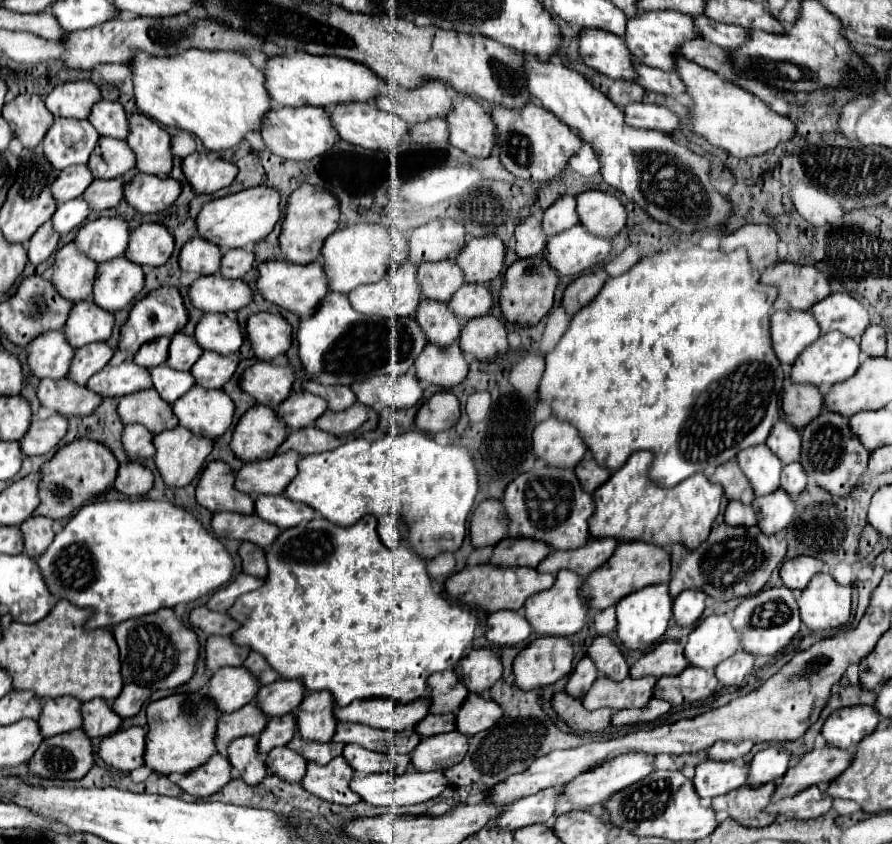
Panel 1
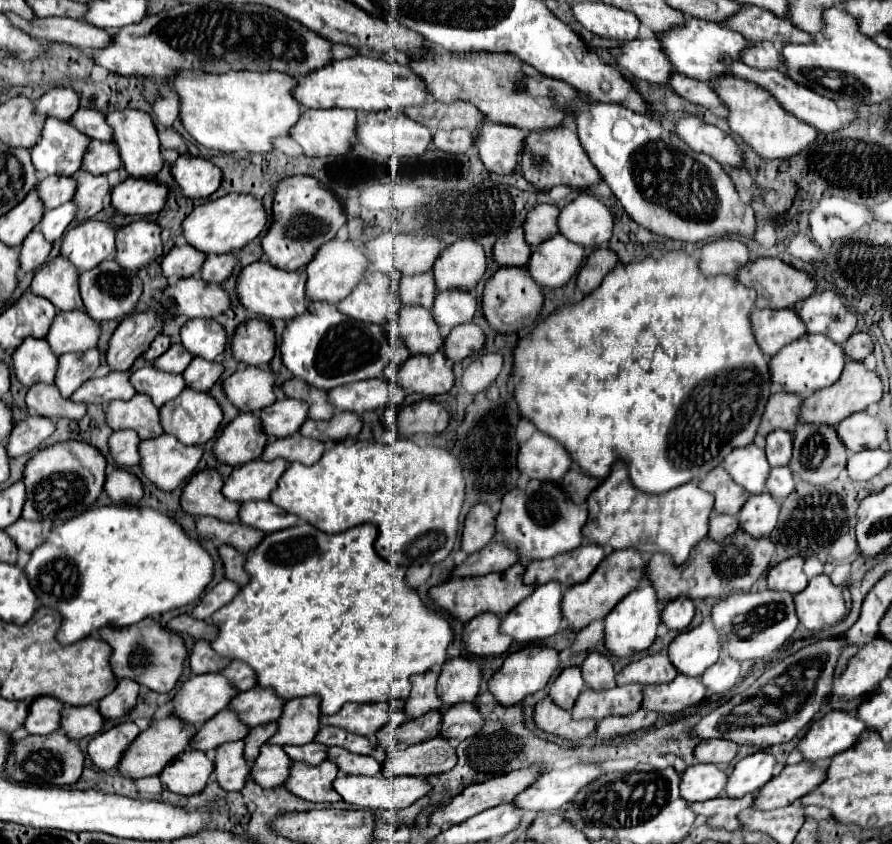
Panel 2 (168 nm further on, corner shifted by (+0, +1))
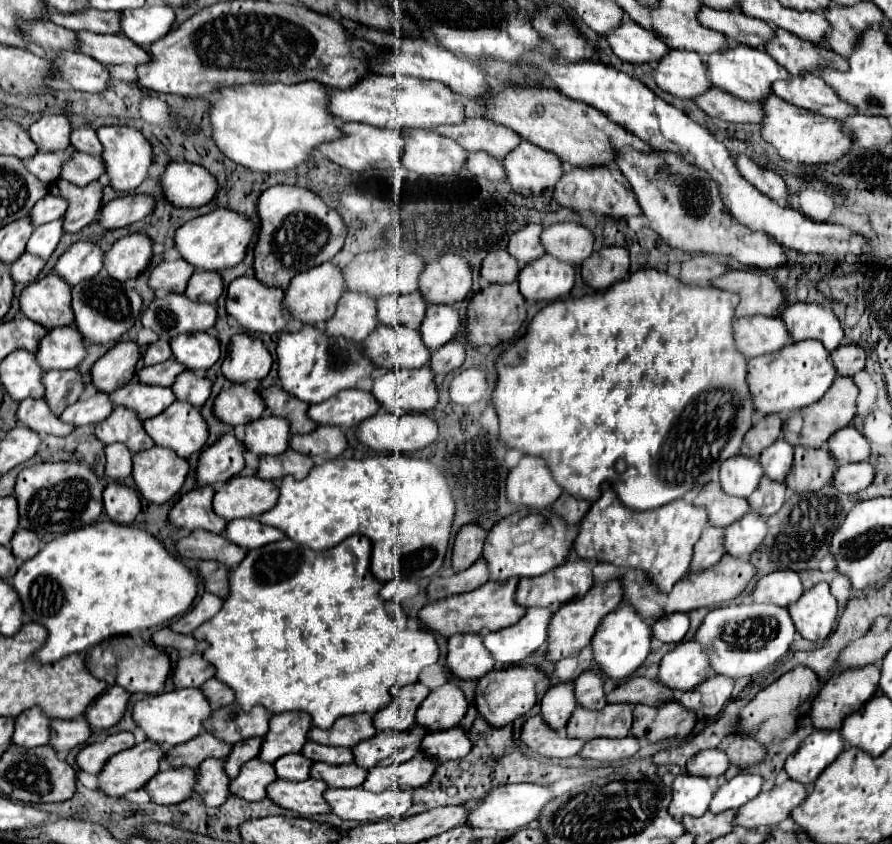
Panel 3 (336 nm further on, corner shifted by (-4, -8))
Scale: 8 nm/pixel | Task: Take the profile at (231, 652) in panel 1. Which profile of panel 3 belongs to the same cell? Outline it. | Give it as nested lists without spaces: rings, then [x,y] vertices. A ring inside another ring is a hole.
[[[193,653],[177,661],[177,667],[173,671],[173,685],[175,689],[201,687],[213,675],[215,675],[215,669],[199,653]]]

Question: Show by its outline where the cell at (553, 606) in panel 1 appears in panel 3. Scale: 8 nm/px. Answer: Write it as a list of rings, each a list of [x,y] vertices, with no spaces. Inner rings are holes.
[[[539,607],[527,609],[519,623],[487,633],[483,645],[497,665],[515,665],[547,643],[547,625],[551,613]]]

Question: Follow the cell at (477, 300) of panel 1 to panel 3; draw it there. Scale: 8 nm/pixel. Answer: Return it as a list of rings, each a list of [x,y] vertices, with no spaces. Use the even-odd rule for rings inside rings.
[[[429,305],[425,319],[419,327],[421,339],[429,351],[435,351],[443,343],[449,343],[459,329],[459,313],[455,307]]]

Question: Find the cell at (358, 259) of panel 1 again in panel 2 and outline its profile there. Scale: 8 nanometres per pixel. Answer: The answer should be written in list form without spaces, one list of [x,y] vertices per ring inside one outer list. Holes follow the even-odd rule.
[[[333,238],[331,242],[323,244],[317,250],[315,258],[305,268],[305,272],[309,276],[307,278],[307,298],[309,300],[327,300],[333,304],[341,302],[363,280],[367,264],[369,264],[369,260],[365,258],[365,246],[361,242],[355,242],[355,240],[341,242],[339,238]]]

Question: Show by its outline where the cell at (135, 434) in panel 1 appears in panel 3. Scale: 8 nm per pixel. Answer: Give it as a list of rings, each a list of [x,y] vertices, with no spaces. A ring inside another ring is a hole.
[[[123,443],[105,447],[105,475],[115,481],[131,475],[131,451],[123,447]]]

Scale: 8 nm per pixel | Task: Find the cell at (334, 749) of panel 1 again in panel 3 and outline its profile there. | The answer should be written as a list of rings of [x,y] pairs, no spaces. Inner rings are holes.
[[[297,753],[297,755],[283,755],[283,757],[279,757],[273,763],[277,777],[279,779],[287,779],[287,781],[305,781],[309,777],[311,765],[313,765],[313,761],[309,761],[301,753]]]

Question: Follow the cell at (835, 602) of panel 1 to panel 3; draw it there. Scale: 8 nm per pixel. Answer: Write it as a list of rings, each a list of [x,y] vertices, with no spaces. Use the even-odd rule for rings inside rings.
[[[817,583],[805,591],[799,601],[787,607],[797,633],[809,641],[823,641],[833,631],[837,619],[837,601],[829,591],[829,583]]]

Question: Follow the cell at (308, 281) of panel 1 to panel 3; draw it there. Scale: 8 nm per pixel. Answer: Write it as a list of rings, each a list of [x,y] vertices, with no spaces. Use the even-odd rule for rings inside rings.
[[[237,277],[227,287],[225,309],[227,309],[227,315],[233,317],[239,323],[239,327],[243,327],[245,331],[271,335],[271,333],[283,331],[285,325],[291,321],[291,315],[287,315],[287,311],[283,311],[281,299],[283,299],[283,289],[267,287],[257,277]]]

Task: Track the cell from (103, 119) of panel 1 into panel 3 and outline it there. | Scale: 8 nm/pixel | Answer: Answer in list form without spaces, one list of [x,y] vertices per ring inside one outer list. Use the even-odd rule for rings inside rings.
[[[79,127],[71,131],[71,147],[81,153],[89,155],[101,155],[103,145],[97,139],[97,133],[91,127]]]

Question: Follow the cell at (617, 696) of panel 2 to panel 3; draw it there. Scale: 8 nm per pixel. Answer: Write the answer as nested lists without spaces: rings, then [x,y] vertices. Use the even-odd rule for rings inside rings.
[[[627,703],[605,705],[601,711],[587,711],[577,707],[567,723],[567,735],[581,741],[597,737],[621,739],[627,737],[633,723],[633,707]]]

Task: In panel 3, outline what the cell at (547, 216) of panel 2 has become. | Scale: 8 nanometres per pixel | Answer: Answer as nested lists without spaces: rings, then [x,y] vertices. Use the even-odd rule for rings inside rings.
[[[535,223],[535,225],[527,225],[527,227],[519,229],[517,233],[513,233],[509,237],[507,251],[513,259],[517,259],[519,267],[525,267],[527,263],[531,263],[533,259],[539,259],[545,253],[539,243],[541,231],[543,231],[543,227],[539,223]]]

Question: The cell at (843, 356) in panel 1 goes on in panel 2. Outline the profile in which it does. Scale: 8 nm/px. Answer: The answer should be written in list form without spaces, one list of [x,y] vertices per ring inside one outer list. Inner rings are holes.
[[[805,334],[803,338],[799,338],[799,342],[793,342],[791,346],[785,346],[779,354],[775,354],[775,358],[771,360],[771,380],[783,390],[797,392],[803,398],[807,398],[815,390],[835,384],[845,368],[845,362],[845,350],[831,338],[823,334]]]

